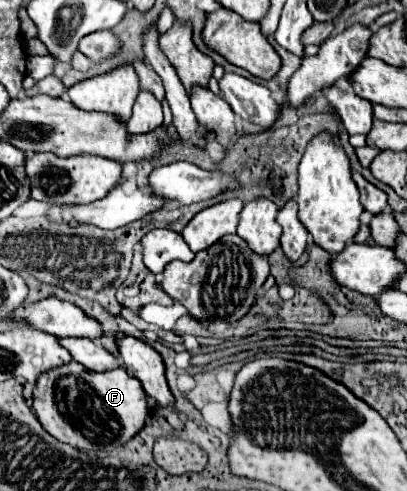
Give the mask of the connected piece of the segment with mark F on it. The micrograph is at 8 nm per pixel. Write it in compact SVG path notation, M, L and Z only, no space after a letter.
M78 362L48 370L38 378L32 410L54 438L94 454L110 454L126 444L144 428L150 416L142 384L124 368L92 372Z

